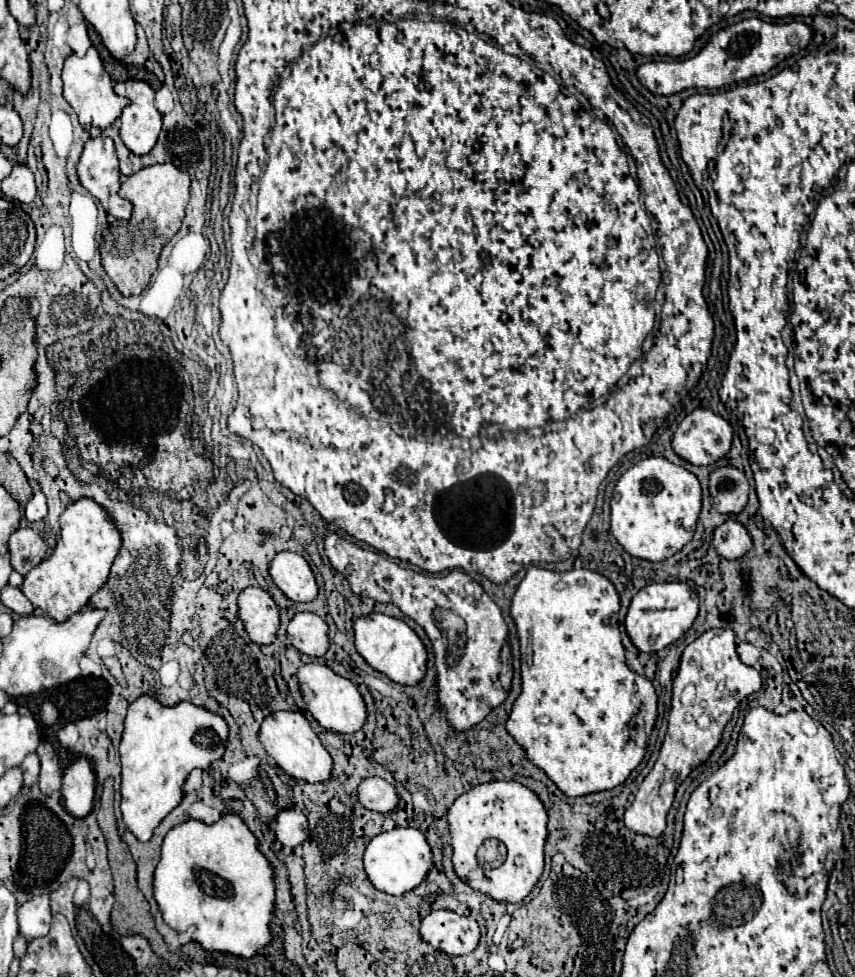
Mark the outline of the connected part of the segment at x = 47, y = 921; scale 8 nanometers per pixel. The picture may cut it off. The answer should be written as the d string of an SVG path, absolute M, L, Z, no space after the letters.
M39 895L23 903L17 911L19 917L19 933L33 941L37 937L45 937L51 925L51 909L49 909L49 895Z

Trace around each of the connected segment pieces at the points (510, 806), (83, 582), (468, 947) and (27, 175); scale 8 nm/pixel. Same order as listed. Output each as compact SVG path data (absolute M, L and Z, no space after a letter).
M489 781L477 785L455 799L447 809L447 821L453 847L451 861L461 881L505 903L521 903L531 893L543 873L543 847L547 839L547 811L531 789L517 781Z
M79 499L69 505L59 525L61 531L53 555L25 575L21 591L35 607L41 607L55 621L67 621L73 613L81 611L89 597L107 581L109 569L121 547L121 535L107 511L91 499Z
M439 909L421 919L419 935L447 955L469 955L479 943L479 925L469 917Z
M15 165L11 175L1 183L3 197L9 201L19 201L19 203L31 203L35 199L37 187L35 187L35 177L25 165Z

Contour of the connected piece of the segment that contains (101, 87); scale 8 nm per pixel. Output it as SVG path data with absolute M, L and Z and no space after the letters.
M89 47L85 57L77 57L73 53L73 55L69 55L65 59L65 67L63 67L63 97L73 107L73 111L77 113L79 123L83 127L89 127L89 129L91 127L107 129L121 115L123 107L129 105L127 97L115 95L113 81L111 81L109 73L105 71L103 61L101 61L101 57L99 57L95 47Z

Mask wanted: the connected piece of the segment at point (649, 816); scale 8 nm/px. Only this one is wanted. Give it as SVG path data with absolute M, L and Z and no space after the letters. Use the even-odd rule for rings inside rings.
M709 629L685 647L677 677L673 679L673 703L667 735L653 769L643 779L635 793L635 801L625 811L623 821L627 829L649 837L659 837L665 831L665 817L671 809L677 787L693 769L709 759L739 701L761 689L759 671L741 663L735 647L735 633L731 629ZM689 683L695 683L695 699L689 705L683 705L681 695Z

